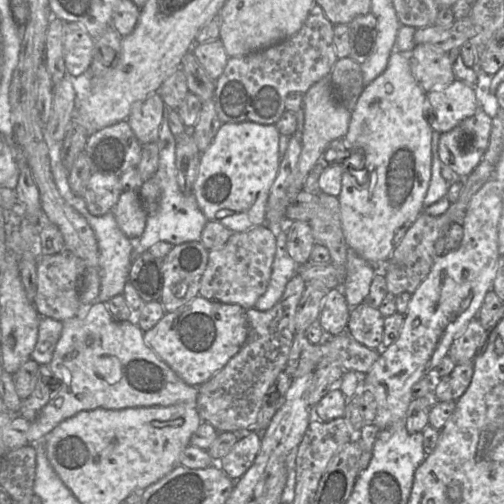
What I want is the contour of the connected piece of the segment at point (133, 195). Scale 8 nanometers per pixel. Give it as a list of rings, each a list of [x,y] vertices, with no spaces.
[[[123,190],[110,210],[122,232],[129,238],[139,238],[145,229],[147,210],[138,191]]]

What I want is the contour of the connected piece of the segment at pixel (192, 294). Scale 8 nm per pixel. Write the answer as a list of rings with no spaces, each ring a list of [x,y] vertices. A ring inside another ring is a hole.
[[[201,241],[174,245],[162,259],[163,289],[160,302],[165,312],[172,312],[199,296],[200,280],[208,263],[208,250]]]

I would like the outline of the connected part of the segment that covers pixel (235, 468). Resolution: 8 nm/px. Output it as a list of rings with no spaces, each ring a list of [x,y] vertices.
[[[250,432],[239,439],[231,451],[215,463],[232,480],[238,480],[253,464],[261,448],[261,439],[256,432]]]

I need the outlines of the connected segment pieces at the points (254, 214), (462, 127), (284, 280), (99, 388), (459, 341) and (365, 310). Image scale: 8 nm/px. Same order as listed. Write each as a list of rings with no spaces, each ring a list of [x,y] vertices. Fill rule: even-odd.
[[[222,123],[212,144],[201,153],[193,187],[197,203],[208,220],[219,222],[232,232],[244,232],[265,223],[269,193],[281,161],[280,135],[275,124]]]
[[[479,109],[454,129],[440,135],[438,154],[441,162],[458,174],[461,179],[467,178],[482,161],[489,146],[491,130],[492,119]]]
[[[281,231],[276,236],[276,252],[268,287],[254,308],[259,311],[271,309],[280,300],[287,283],[297,274],[297,270],[298,264],[290,257],[286,248],[286,232]]]
[[[96,300],[85,309],[82,310],[77,316],[62,322],[63,328],[61,337],[58,340],[49,368],[51,369],[55,379],[56,387],[48,403],[41,409],[37,418],[30,422],[30,427],[27,432],[27,439],[29,444],[41,441],[46,437],[56,426],[62,421],[76,415],[80,411],[93,410],[96,408],[105,409],[124,409],[129,407],[148,407],[148,406],[171,406],[179,403],[190,403],[195,405],[198,389],[197,387],[187,385],[179,376],[162,360],[160,357],[146,344],[144,340],[143,331],[135,323],[134,320],[119,321],[112,317],[110,311],[105,307],[103,302]]]
[[[476,317],[472,319],[460,335],[458,335],[450,349],[449,356],[455,364],[473,362],[478,350],[484,342],[487,327],[484,327]]]
[[[361,303],[351,309],[347,333],[367,348],[383,347],[384,317],[378,308]]]

